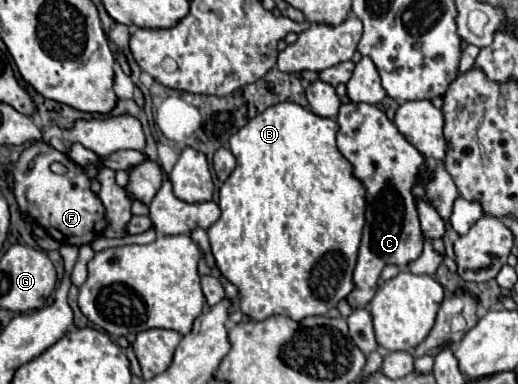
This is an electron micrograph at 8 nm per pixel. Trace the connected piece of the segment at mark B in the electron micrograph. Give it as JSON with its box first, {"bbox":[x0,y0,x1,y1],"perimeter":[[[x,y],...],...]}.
{"bbox":[208,102,364,320],"perimeter":[[[280,102],[270,108],[266,108],[262,114],[252,118],[242,130],[238,130],[230,138],[230,150],[236,158],[236,168],[230,174],[230,178],[220,186],[220,196],[218,196],[218,206],[222,210],[218,222],[214,222],[208,228],[210,236],[210,246],[212,246],[212,256],[222,272],[222,276],[232,282],[238,288],[238,298],[240,298],[240,310],[252,320],[264,320],[268,316],[288,316],[292,320],[302,320],[308,316],[326,316],[336,304],[346,298],[354,290],[352,282],[352,272],[356,266],[356,256],[358,256],[358,244],[360,244],[360,234],[364,226],[364,186],[352,176],[352,166],[348,160],[342,158],[342,154],[336,148],[336,132],[338,124],[336,120],[330,118],[320,118],[302,106],[294,102]]]}

